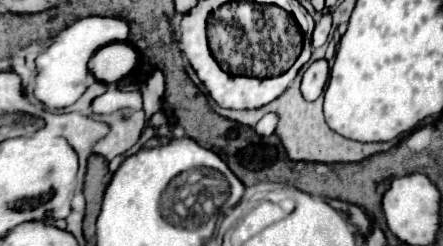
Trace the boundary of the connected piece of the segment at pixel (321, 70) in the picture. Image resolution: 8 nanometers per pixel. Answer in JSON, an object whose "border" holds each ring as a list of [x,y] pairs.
{"border":[[[316,60],[312,62],[302,76],[302,96],[306,100],[316,100],[326,84],[328,78],[328,62],[326,60]]]}

